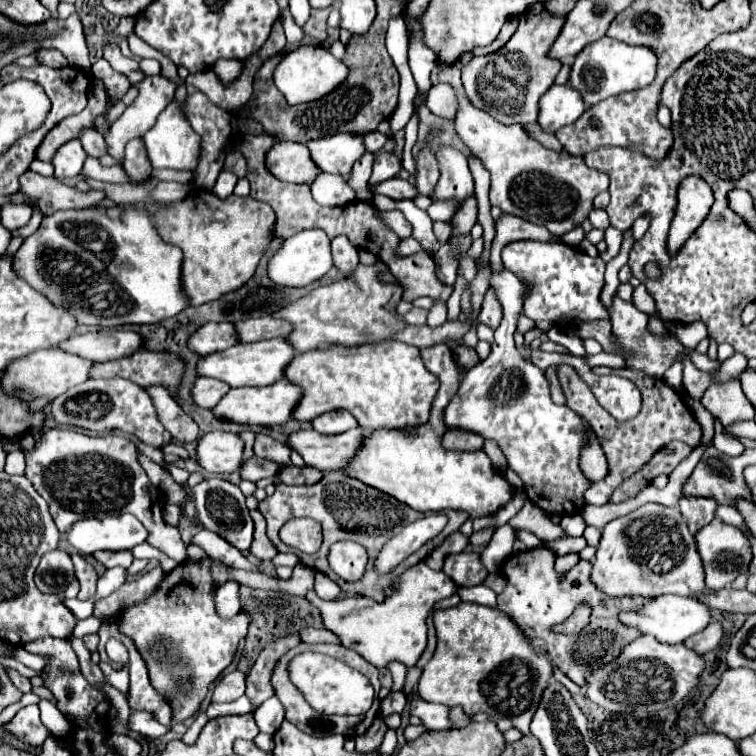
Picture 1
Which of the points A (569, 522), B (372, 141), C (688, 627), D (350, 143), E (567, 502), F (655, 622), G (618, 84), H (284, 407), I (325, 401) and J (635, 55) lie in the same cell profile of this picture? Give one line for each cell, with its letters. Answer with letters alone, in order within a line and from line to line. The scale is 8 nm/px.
A
B
C F
D
E
G J
H
I

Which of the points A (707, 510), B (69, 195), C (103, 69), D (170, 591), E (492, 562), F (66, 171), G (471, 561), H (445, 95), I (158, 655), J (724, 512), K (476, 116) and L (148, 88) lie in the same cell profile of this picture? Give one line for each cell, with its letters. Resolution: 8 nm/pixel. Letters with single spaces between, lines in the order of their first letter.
A
B
C
D I
E
F
G
H
J
K
L

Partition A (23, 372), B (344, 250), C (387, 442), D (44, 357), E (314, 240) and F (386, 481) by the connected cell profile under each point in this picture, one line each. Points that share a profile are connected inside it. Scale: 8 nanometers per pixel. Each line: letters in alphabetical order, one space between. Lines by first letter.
A D
B
C F
E

